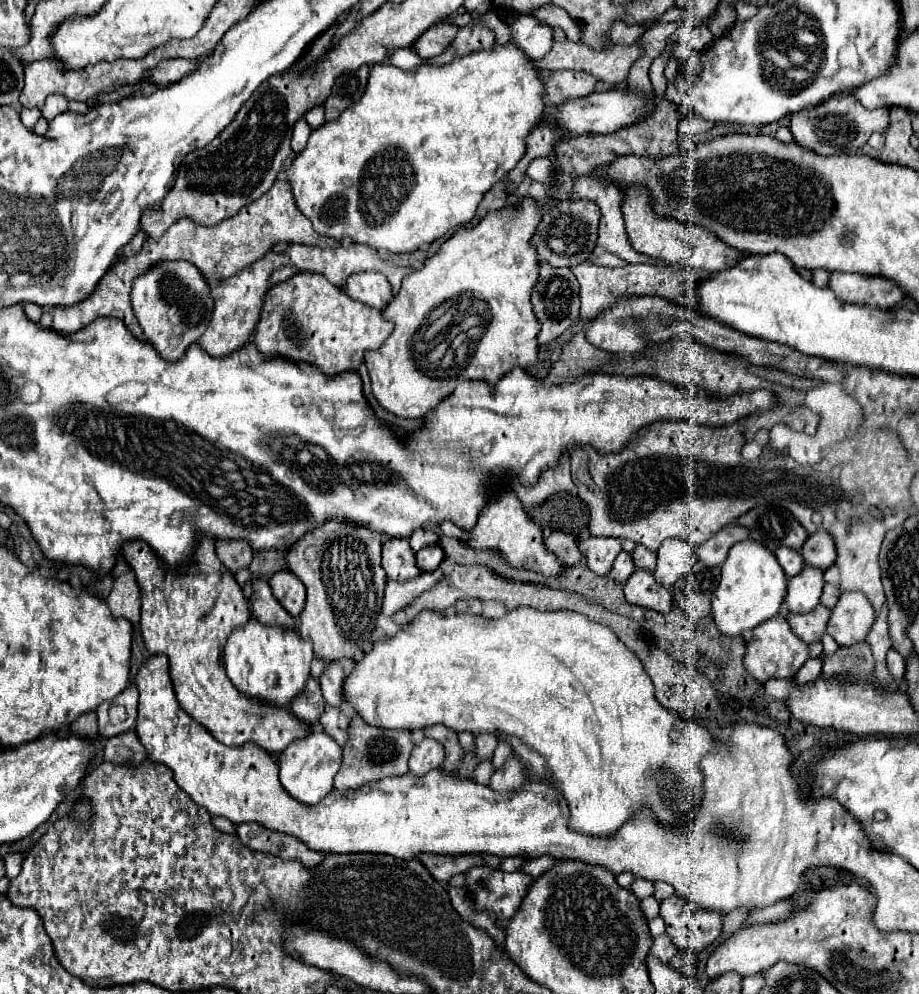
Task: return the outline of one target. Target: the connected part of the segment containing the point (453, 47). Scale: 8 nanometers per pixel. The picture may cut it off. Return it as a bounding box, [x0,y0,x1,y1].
[429,23,495,65]

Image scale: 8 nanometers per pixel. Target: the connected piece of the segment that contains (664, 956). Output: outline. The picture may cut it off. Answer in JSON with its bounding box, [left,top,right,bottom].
[651,935,675,963]

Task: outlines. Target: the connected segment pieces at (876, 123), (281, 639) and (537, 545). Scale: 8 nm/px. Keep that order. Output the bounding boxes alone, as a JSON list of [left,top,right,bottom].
[[789,93,889,155],[223,619,313,709],[467,491,563,577]]

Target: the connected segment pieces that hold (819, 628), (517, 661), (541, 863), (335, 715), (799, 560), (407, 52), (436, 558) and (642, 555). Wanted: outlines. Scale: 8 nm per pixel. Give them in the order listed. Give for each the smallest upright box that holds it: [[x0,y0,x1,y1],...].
[[787,603,831,645],[347,607,715,837],[519,855,557,879],[319,707,351,745],[775,549,805,579],[391,47,423,69],[417,545,445,571],[631,545,657,571]]

